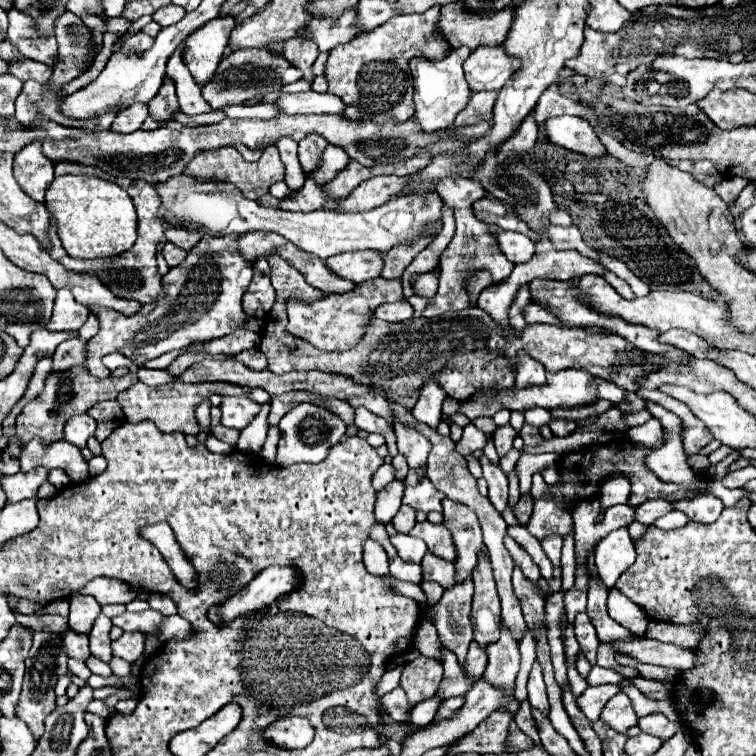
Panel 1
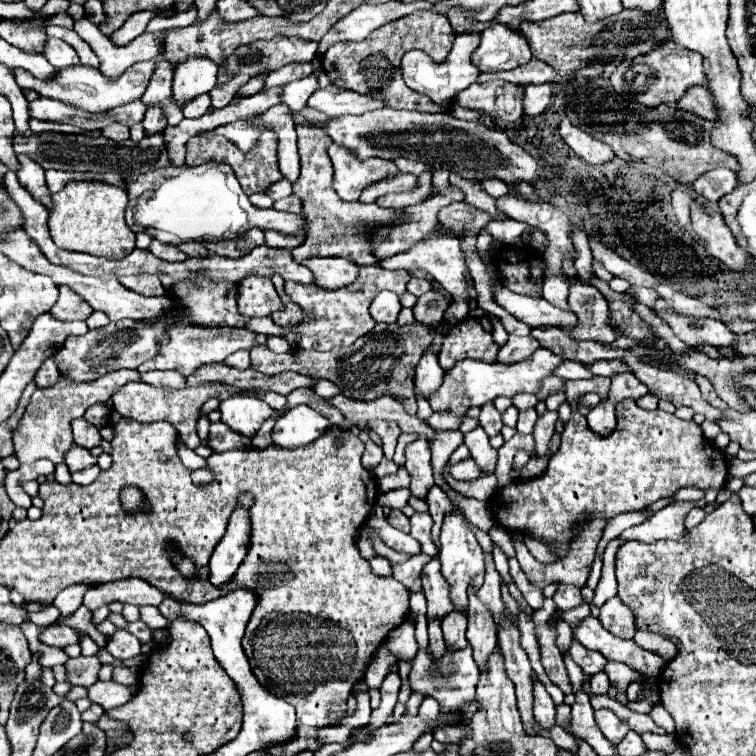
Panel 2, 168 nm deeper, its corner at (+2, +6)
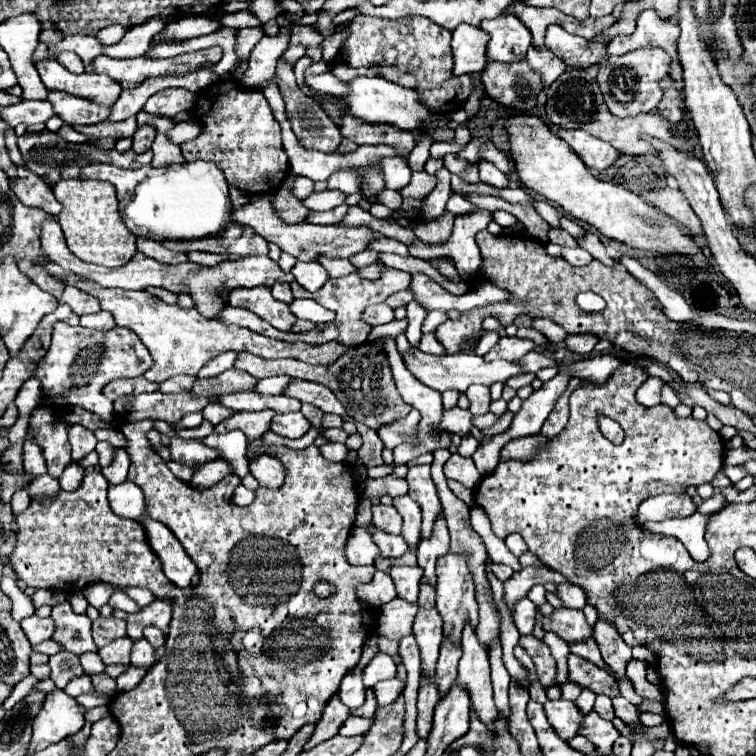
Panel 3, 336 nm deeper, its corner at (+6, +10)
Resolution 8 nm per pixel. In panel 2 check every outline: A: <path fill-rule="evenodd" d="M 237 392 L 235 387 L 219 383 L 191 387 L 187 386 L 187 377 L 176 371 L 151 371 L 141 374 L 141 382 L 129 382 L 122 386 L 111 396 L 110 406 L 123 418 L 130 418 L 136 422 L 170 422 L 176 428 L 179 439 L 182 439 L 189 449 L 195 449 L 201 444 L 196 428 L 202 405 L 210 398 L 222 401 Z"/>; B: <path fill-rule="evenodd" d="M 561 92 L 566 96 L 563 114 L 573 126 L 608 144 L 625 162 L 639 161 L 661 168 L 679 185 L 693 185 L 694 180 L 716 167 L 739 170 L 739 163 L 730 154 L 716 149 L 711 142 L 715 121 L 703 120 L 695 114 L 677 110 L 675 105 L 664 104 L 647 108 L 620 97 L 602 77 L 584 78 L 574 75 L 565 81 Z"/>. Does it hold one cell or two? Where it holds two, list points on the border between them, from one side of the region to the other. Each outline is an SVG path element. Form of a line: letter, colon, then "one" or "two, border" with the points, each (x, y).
A: two, border (141, 381), (169, 388), (187, 386)
B: one

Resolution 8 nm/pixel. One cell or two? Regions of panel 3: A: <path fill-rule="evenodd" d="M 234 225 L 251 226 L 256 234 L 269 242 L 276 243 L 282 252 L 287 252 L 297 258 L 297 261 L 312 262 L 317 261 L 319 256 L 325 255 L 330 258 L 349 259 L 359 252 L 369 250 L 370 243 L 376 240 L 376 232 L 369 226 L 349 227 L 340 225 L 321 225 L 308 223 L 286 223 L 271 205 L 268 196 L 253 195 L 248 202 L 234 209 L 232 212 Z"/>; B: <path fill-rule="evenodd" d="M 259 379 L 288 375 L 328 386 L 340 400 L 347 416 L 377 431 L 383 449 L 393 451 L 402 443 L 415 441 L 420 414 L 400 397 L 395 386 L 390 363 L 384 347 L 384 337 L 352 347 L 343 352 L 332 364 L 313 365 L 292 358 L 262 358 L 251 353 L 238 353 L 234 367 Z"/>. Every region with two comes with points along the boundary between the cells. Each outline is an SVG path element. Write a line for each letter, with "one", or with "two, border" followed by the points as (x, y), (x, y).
A: one
B: two, border (413, 409), (403, 417), (390, 423), (383, 423), (376, 430)

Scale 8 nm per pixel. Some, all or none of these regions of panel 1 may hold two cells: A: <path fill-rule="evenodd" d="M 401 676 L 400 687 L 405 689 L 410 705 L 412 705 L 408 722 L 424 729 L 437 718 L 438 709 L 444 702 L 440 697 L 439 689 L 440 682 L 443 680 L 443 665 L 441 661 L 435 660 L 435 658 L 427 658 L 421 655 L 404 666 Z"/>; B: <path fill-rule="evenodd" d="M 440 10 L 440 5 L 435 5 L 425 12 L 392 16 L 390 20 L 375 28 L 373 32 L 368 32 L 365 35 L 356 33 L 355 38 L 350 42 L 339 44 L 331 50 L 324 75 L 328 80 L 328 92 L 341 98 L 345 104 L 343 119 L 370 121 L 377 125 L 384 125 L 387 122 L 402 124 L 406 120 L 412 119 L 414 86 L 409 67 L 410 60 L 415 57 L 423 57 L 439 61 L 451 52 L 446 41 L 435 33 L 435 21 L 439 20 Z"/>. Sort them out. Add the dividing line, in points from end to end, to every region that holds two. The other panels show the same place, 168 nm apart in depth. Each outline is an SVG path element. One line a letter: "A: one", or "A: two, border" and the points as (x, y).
A: two, border (439, 692), (435, 692), (412, 706)
B: one

